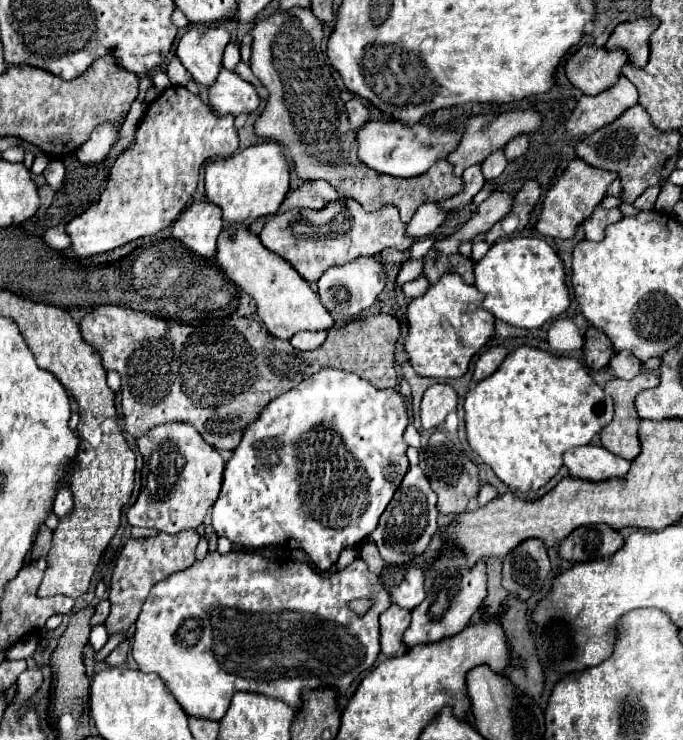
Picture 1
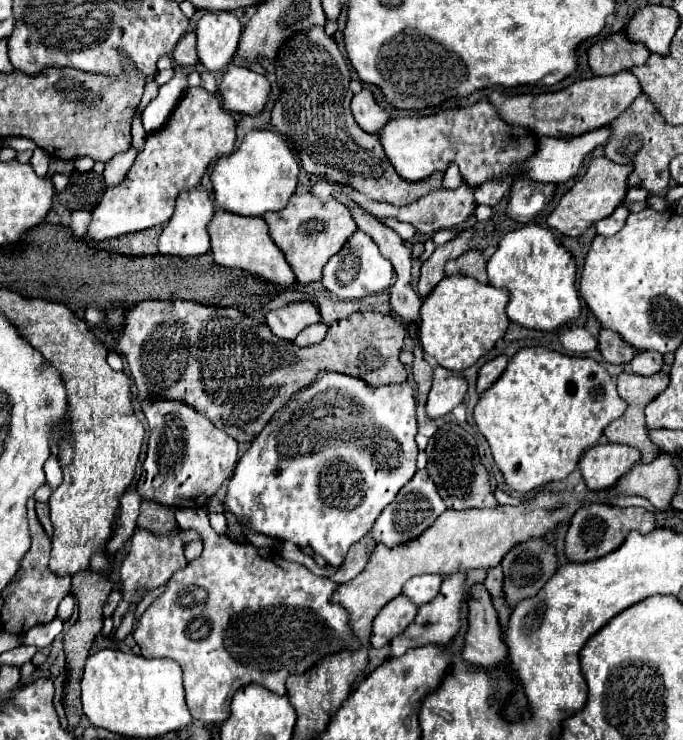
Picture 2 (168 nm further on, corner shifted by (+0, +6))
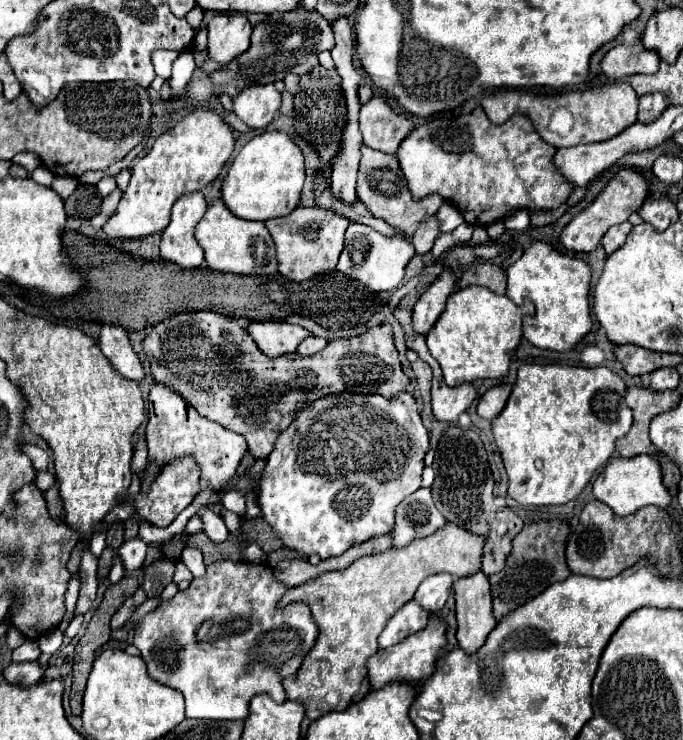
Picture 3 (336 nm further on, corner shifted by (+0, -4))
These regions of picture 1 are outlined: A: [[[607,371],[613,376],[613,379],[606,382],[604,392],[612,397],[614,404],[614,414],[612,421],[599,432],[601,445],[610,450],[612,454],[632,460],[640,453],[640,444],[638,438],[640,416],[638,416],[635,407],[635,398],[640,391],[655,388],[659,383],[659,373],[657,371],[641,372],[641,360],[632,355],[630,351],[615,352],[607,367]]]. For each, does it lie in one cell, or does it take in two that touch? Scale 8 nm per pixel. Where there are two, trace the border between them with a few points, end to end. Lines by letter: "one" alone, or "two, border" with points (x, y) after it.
A: two, border (640, 372), (630, 379), (613, 377)

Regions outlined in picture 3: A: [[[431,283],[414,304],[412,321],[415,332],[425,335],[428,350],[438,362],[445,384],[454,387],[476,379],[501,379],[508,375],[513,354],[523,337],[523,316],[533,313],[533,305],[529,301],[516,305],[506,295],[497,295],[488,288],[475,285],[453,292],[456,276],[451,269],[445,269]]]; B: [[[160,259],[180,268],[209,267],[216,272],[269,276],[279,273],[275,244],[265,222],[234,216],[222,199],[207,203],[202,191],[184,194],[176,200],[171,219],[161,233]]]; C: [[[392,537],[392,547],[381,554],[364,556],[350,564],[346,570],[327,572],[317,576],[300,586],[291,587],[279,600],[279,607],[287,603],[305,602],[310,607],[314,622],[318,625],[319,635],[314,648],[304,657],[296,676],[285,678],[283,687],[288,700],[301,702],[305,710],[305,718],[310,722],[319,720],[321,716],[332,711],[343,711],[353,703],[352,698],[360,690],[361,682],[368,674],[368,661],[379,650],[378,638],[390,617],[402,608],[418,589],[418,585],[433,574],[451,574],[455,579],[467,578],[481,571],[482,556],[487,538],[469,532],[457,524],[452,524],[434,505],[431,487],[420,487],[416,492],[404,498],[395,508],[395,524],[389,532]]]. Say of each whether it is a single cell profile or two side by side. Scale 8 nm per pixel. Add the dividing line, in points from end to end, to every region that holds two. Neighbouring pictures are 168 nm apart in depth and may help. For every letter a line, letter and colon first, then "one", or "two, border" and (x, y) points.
A: two, border (452, 291), (445, 299), (443, 309), (425, 335)
B: two, border (209, 203), (194, 229), (194, 237), (203, 250), (206, 265)
C: two, border (446, 523), (428, 535), (416, 537), (404, 547), (392, 547)

